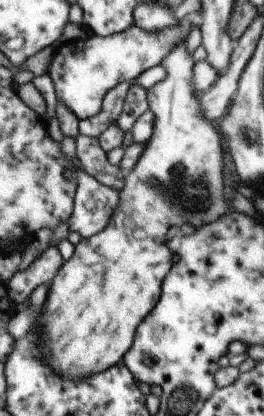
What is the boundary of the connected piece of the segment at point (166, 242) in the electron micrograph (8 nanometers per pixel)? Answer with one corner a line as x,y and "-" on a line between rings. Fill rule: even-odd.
182,40
159,64
164,68
166,77
145,90
147,109
154,114
152,134
145,142
144,151
128,175
124,188
120,190
114,214
104,230
90,238
80,239
73,246
72,256
62,262
47,285
46,297
38,315
40,318
37,316
35,322
38,328
42,328
42,320
46,320
48,350
40,354
40,360
46,362
54,374
66,380
78,382
90,374
113,367
120,356
133,346
136,327
154,308
160,294
160,282
178,260
178,251
174,248
174,228
182,228
186,220
194,220
195,229
202,228
206,222
220,218
224,212
234,212
230,208
230,192
226,192
226,188
230,188
230,176
226,176
226,156
230,156
230,152
226,152
226,138
220,130
220,123
214,124
215,120
208,122
202,116
200,98
203,93
192,94
194,60
198,60
198,56
194,56
190,40

